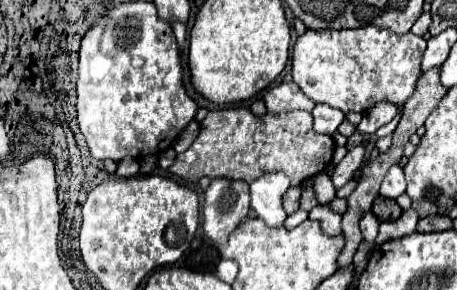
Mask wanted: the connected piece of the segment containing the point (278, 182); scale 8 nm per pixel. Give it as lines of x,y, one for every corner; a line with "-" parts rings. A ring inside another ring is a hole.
261,174
261,178
249,184
251,208
271,228
283,224
287,218
283,210
283,194
289,186
291,184
289,178
285,178
285,174

